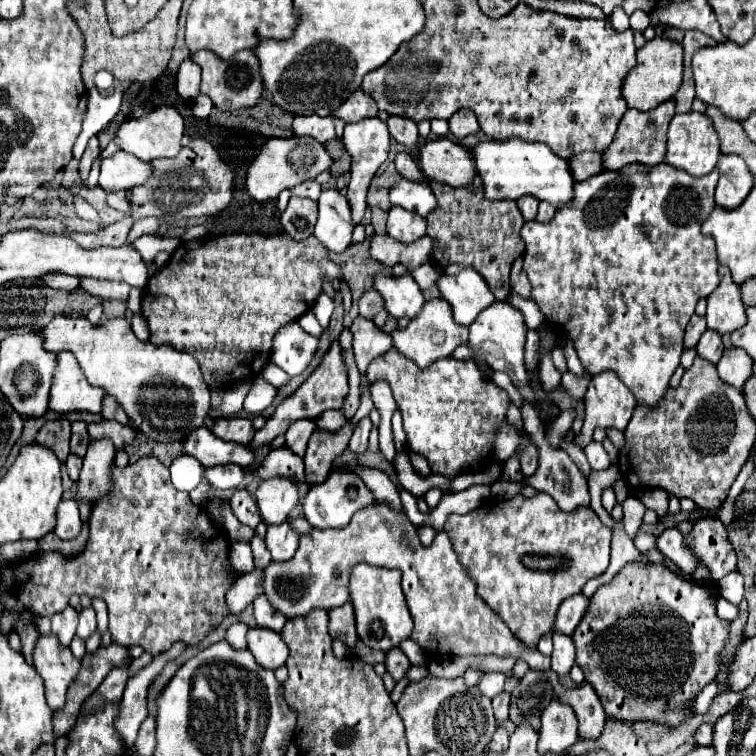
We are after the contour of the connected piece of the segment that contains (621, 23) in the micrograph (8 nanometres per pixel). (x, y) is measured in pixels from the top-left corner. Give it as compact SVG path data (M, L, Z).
M616 7L616 9L614 9L614 13L608 17L608 21L612 23L612 27L614 27L616 31L626 31L626 29L630 29L628 15L626 15L626 13L624 13L624 9L620 9L620 7Z

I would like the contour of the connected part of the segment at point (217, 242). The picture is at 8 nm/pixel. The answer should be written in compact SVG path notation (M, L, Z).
M226 233L226 235L218 235L212 239L192 239L192 241L184 241L170 257L168 265L162 267L156 275L152 275L146 283L146 287L142 289L142 315L148 323L150 329L150 343L154 345L172 345L176 351L186 351L190 353L198 365L200 371L204 375L204 381L208 385L212 385L214 381L230 387L230 383L240 383L240 381L248 381L254 379L262 373L262 369L268 365L268 359L272 355L272 339L276 335L276 331L292 321L298 321L302 313L306 313L314 301L318 299L318 295L324 291L322 283L324 279L328 281L342 281L342 269L328 257L328 249L314 237L310 235L306 241L292 241L286 233L276 233L276 235L260 235L260 233Z

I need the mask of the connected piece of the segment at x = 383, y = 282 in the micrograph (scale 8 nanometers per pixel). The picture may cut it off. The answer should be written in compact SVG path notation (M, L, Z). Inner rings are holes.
M376 273L374 275L374 285L372 285L380 297L384 299L386 311L400 319L400 317L416 317L424 305L424 297L420 293L420 287L410 275L402 277L392 277L388 273Z

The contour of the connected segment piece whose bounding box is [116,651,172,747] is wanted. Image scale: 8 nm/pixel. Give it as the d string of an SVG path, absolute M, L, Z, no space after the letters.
M170 651L160 653L146 667L142 667L134 677L128 679L128 685L124 689L122 703L120 703L120 715L116 719L118 733L122 741L126 743L126 747L134 745L140 723L148 717L148 705L146 705L148 689L170 659L172 659Z

